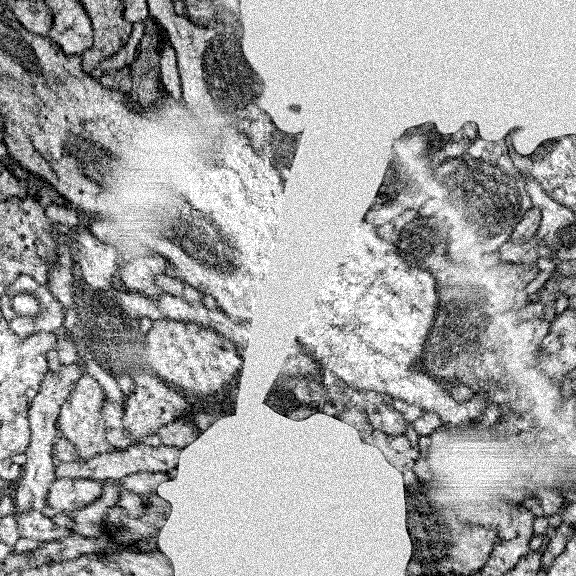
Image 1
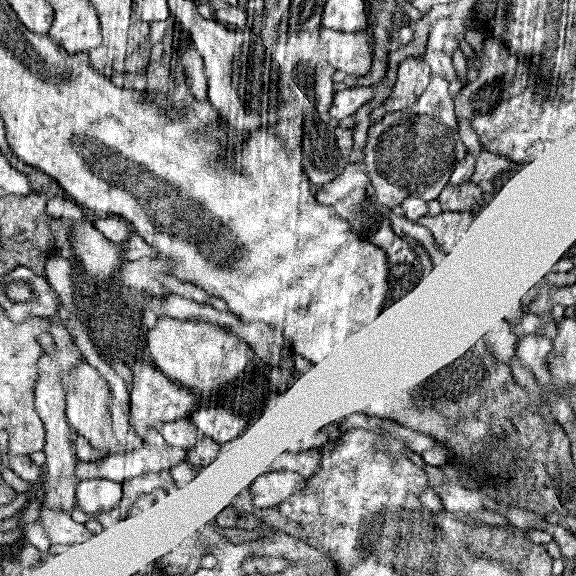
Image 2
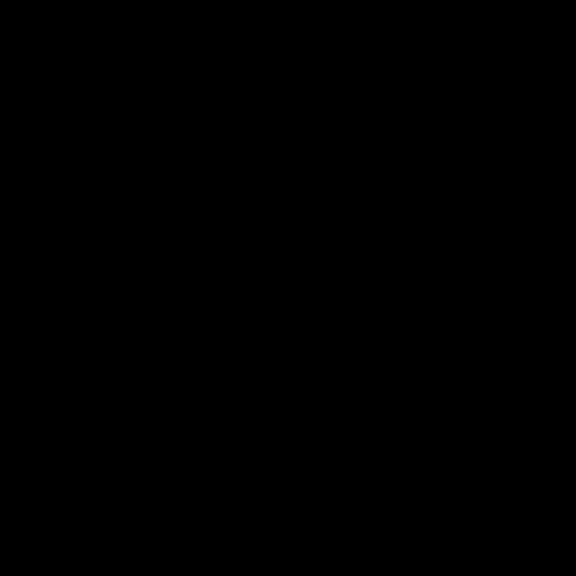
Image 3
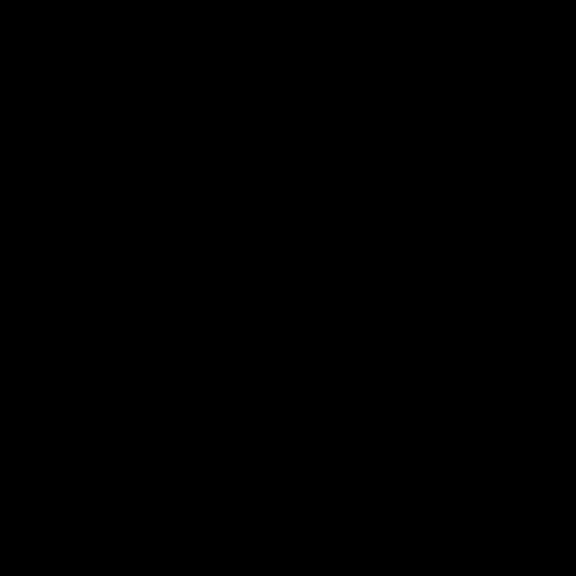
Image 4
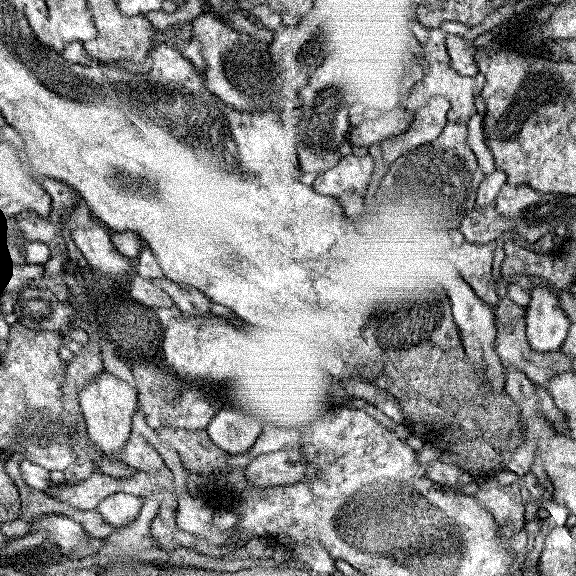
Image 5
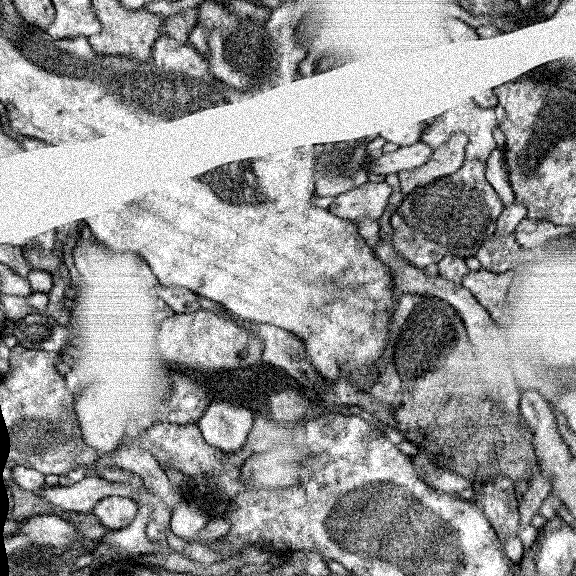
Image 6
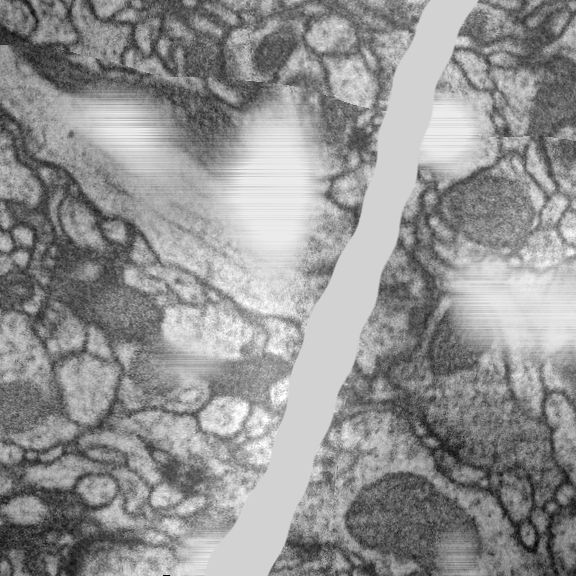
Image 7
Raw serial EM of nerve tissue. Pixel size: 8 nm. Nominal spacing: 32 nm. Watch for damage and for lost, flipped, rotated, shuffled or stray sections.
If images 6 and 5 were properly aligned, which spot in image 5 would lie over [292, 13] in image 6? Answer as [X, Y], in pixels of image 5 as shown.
[295, 40]

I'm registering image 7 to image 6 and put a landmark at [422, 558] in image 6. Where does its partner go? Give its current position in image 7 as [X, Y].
[438, 548]

